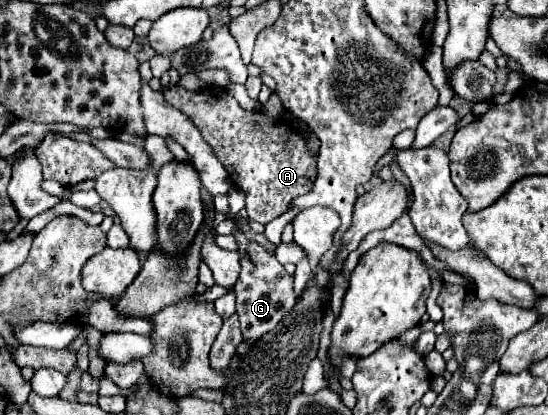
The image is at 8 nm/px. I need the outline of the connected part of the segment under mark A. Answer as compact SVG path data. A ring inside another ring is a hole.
M174 85L170 91L164 91L164 97L172 107L178 107L182 113L186 113L186 115L190 115L190 119L194 119L194 125L202 131L202 135L210 143L210 147L214 147L220 163L228 171L230 181L246 193L246 211L248 211L250 221L258 221L262 225L270 223L272 219L276 219L288 211L292 199L296 199L312 189L316 159L306 149L306 141L300 137L298 129L292 127L288 121L272 119L272 117L264 115L262 111L254 111L254 113L244 111L238 105L238 101L232 95L228 95L228 91L224 87L206 87L206 89L194 93L194 91L186 91L180 85Z

